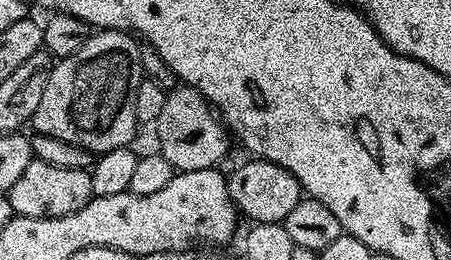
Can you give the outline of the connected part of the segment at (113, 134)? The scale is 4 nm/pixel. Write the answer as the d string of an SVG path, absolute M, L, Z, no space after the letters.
M101 29L90 34L83 49L71 53L71 57L56 60L51 69L51 77L47 77L47 89L43 89L43 98L39 100L39 109L35 109L33 114L32 130L36 134L55 137L59 141L79 145L94 153L130 146L139 130L135 113L135 93L139 93L143 78L140 46L142 44L128 31Z

